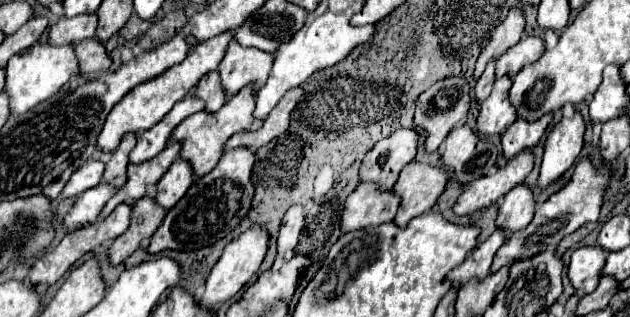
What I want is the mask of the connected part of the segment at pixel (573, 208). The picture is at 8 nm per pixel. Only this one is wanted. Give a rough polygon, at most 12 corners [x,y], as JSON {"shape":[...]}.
{"shape":[[585,156],[491,270],[545,252],[597,222],[611,168]]}

